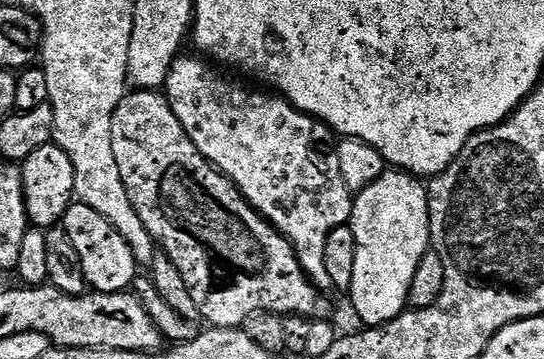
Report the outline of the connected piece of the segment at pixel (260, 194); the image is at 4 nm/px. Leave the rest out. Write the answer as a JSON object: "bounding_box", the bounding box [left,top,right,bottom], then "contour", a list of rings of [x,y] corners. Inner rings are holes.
{"bounding_box":[166,53,354,284],"contour":[[[184,53],[173,59],[172,70],[166,76],[166,95],[184,132],[189,135],[201,156],[231,179],[251,204],[288,238],[295,247],[304,275],[313,284],[330,284],[330,273],[326,273],[324,264],[326,241],[333,229],[345,226],[354,215],[354,195],[342,177],[342,165],[338,163],[332,128],[297,111],[293,103],[279,94],[267,90],[251,91],[246,84],[235,83],[219,75],[215,71],[217,68],[207,58],[192,55]]]}

